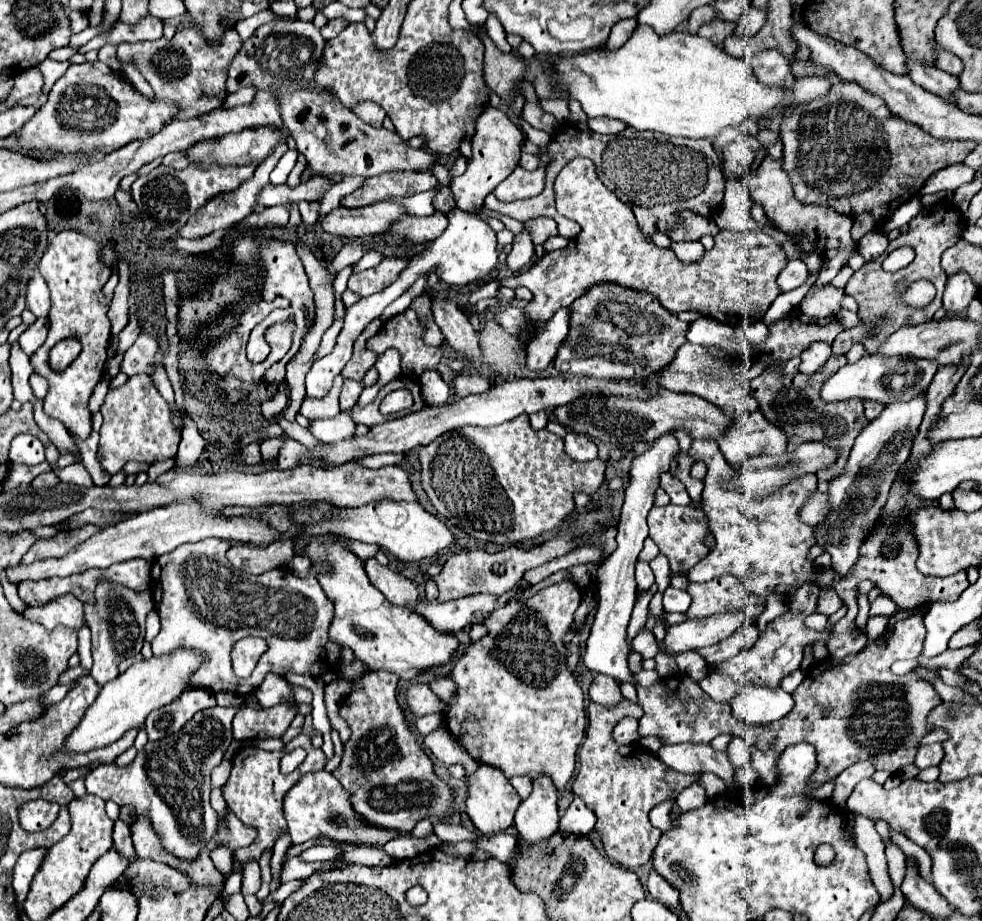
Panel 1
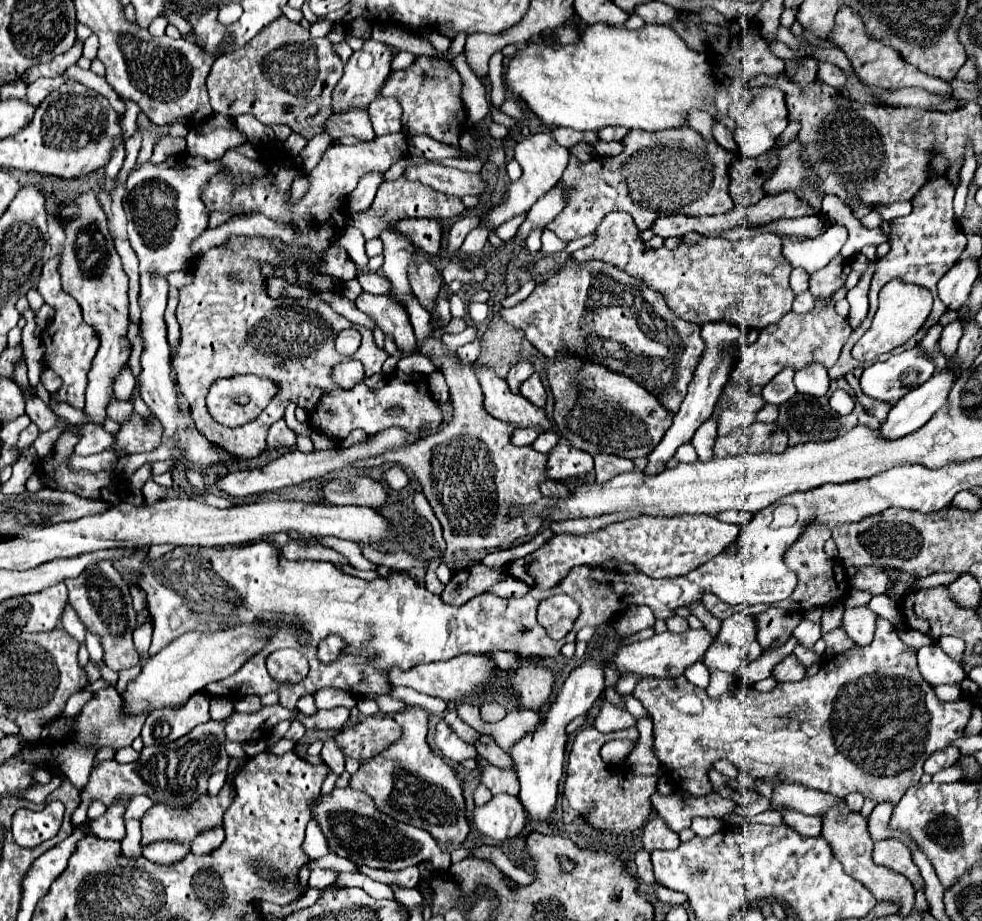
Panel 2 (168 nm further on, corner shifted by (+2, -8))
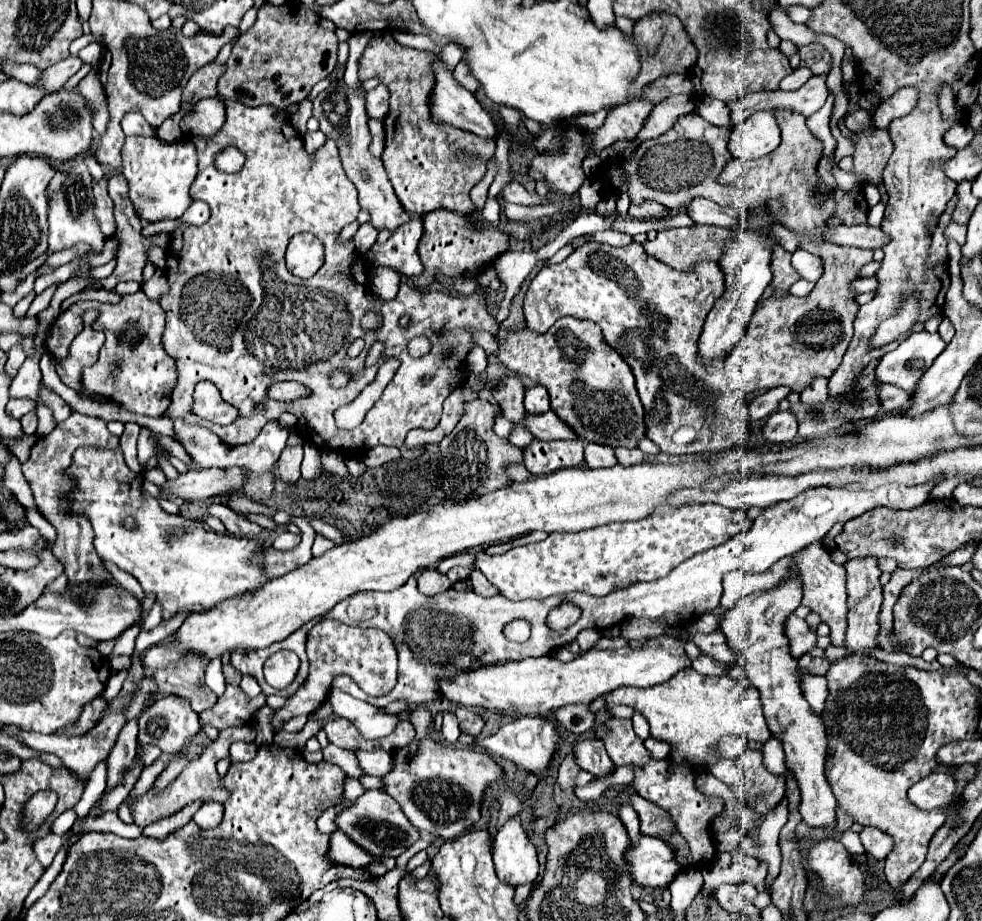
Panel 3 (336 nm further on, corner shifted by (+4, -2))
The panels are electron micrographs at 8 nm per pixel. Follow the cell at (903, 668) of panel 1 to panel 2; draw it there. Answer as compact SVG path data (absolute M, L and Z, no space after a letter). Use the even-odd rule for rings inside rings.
M926 646L918 650L918 668L928 684L960 684L966 672L958 662L954 662L940 646Z

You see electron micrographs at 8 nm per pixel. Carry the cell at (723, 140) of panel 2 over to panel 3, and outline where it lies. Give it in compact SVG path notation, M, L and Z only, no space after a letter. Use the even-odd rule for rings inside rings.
M708 96L706 98L700 98L696 102L696 112L704 120L708 120L710 124L714 124L714 126L720 126L720 128L730 128L732 126L730 108L724 102L716 100L716 98L708 98Z

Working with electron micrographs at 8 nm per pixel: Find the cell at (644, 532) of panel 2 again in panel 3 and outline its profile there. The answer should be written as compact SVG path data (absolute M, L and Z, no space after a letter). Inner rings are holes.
M720 504L684 508L660 506L650 518L638 522L612 522L580 532L552 532L542 542L518 546L498 556L478 552L474 568L478 568L500 590L500 594L510 600L546 598L572 590L606 596L608 592L636 580L664 578L676 568L676 564L726 542L750 526L752 520L748 520L744 512Z

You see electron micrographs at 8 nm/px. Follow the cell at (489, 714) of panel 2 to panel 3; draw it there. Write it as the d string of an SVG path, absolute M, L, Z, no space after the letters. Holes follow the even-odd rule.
M456 706L456 708L452 710L452 714L458 718L460 730L462 730L464 734L476 738L476 736L482 732L482 728L484 728L484 718L482 718L480 714L476 714L476 712L472 712L472 710L466 710L464 706Z

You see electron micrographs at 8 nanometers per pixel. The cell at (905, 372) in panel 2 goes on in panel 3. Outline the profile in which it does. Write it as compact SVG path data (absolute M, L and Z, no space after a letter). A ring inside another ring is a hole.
M912 332L900 346L892 352L886 352L878 366L876 378L880 384L894 384L902 390L912 392L920 376L930 368L934 358L946 348L938 334Z

